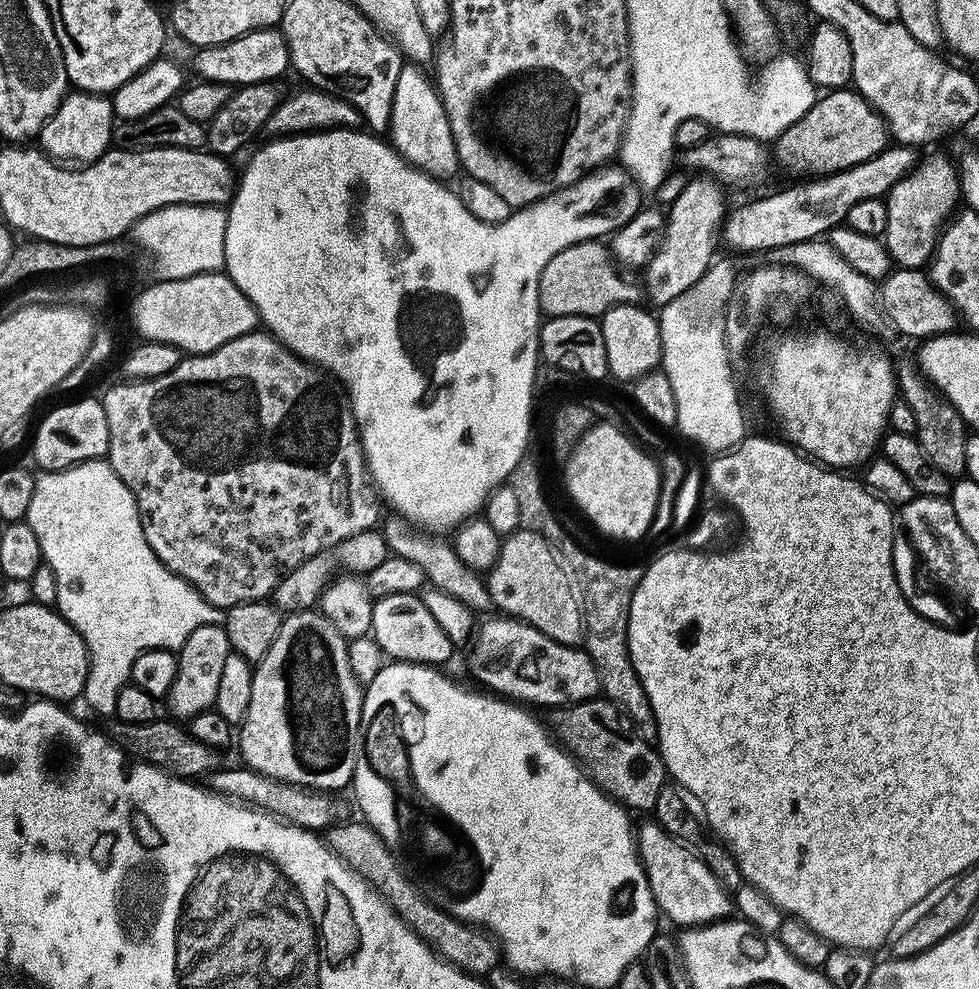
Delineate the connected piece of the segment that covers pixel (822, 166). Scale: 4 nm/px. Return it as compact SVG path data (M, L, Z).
M831 89L819 97L806 115L788 127L774 142L780 161L810 174L831 174L852 168L883 152L889 145L887 122L858 91Z

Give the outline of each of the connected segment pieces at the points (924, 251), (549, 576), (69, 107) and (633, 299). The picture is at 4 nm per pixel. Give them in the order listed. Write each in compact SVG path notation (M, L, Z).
M944 156L921 159L909 176L903 176L886 197L888 217L882 239L891 263L902 268L923 269L931 261L936 241L961 200L957 165Z
M517 530L507 537L501 543L496 564L487 573L486 583L493 605L504 611L501 613L534 626L534 630L542 630L542 634L560 644L576 646L581 643L584 635L583 614L540 532Z
M69 91L62 98L58 110L42 126L38 144L57 162L75 162L83 166L99 160L112 144L112 129L118 117L112 111L112 102L99 92Z
M583 240L574 246L566 246L542 270L540 279L540 311L545 317L565 316L566 314L578 314L579 316L591 316L599 318L606 310L610 310L619 304L637 303L642 296L642 288L639 283L631 280L625 269L621 267L612 249L607 243L600 240Z

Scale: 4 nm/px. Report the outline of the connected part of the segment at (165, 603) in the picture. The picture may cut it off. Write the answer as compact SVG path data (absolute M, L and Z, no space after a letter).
M107 459L87 460L60 472L44 472L36 476L34 498L26 522L40 543L43 563L52 568L57 580L55 607L74 626L88 647L90 663L84 683L82 700L100 716L115 717L116 699L132 675L132 663L147 648L178 650L198 626L223 624L226 616L221 609L206 602L187 580L165 568L150 550L142 530L140 511L130 490L114 474Z

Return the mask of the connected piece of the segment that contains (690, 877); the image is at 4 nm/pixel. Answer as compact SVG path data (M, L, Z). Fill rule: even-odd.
M659 824L639 825L638 851L648 875L650 890L656 899L657 909L664 912L679 926L699 926L725 919L733 911L734 904L729 893L718 882L704 861L689 850L681 841L669 836Z

